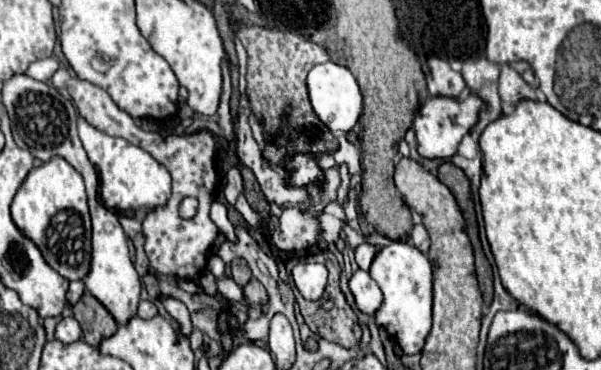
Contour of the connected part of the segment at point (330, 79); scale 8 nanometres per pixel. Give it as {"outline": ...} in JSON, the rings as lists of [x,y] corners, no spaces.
{"outline":[[[328,61],[310,69],[306,85],[308,85],[312,109],[320,117],[322,123],[330,131],[344,131],[344,133],[352,131],[352,127],[358,123],[360,113],[362,113],[362,93],[354,75],[346,67]]]}

